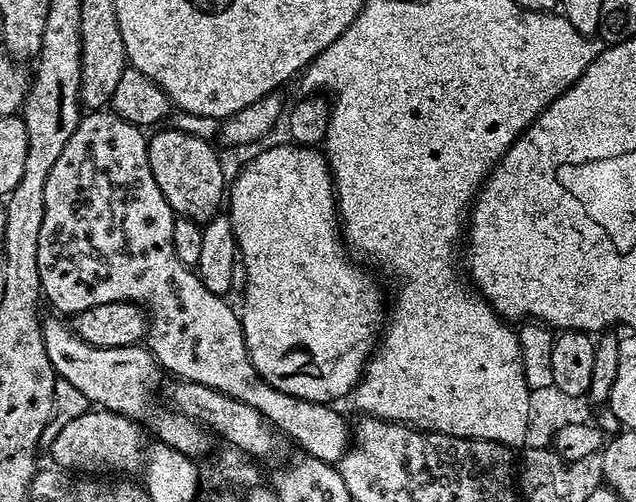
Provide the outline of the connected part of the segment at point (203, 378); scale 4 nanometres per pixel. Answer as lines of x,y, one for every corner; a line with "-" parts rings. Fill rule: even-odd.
92,110
81,115
80,125
70,134
66,150
62,150
62,158
54,162
54,170
46,178
46,214
42,214
42,234
38,234
38,274
43,299
47,303
49,300
60,314
75,314
106,302
139,304
148,318
146,347
165,373
173,372
173,377
210,386
246,402
246,406
254,406
281,436
291,443
293,440
303,455
335,465
348,450
350,424
332,409
335,407
331,403
294,398
293,393
279,392
262,379
248,356
237,309
235,312
225,297
210,294
195,271
174,254
173,219
171,206
162,198
154,174
150,174
145,133
111,110

